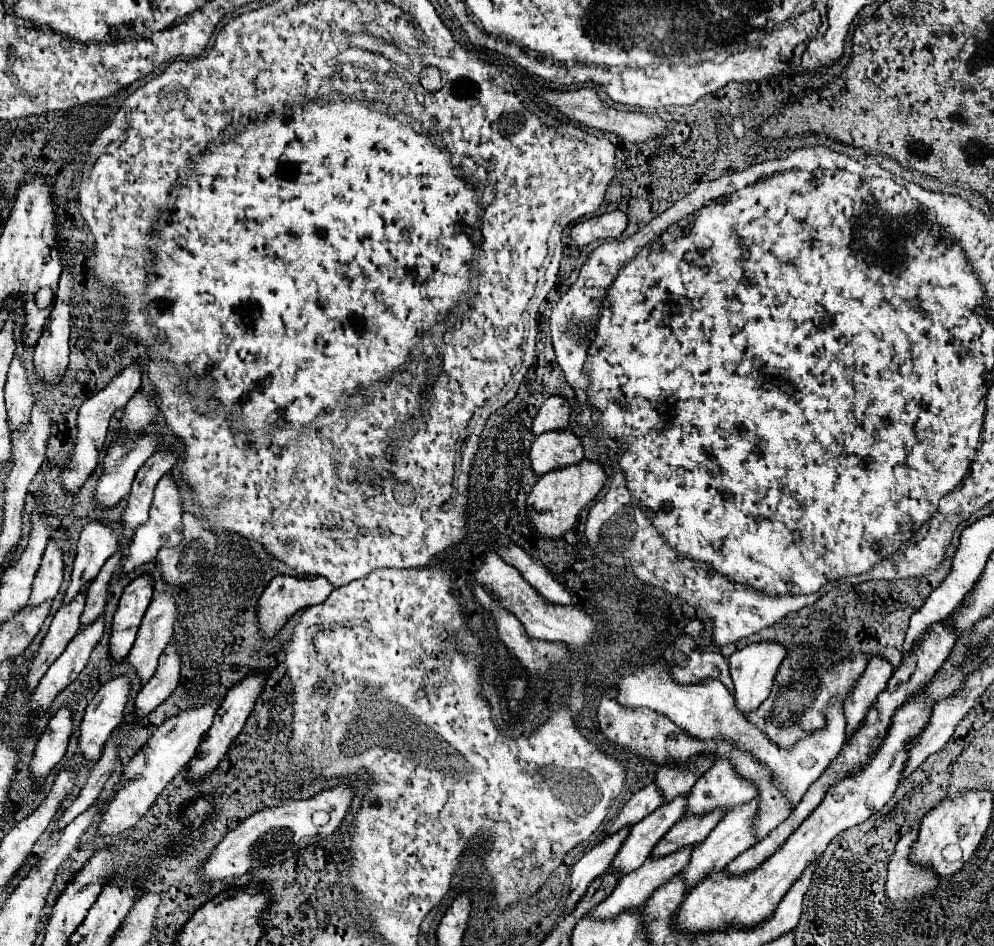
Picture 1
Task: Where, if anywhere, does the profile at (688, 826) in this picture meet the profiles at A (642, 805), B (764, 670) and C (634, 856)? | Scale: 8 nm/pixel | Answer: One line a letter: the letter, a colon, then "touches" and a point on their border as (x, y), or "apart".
A: apart
B: apart
C: touches (662, 837)

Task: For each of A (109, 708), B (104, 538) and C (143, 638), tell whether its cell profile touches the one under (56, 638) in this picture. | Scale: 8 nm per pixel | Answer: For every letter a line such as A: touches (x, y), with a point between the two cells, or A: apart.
A: apart
B: touches (76, 596)
C: apart

